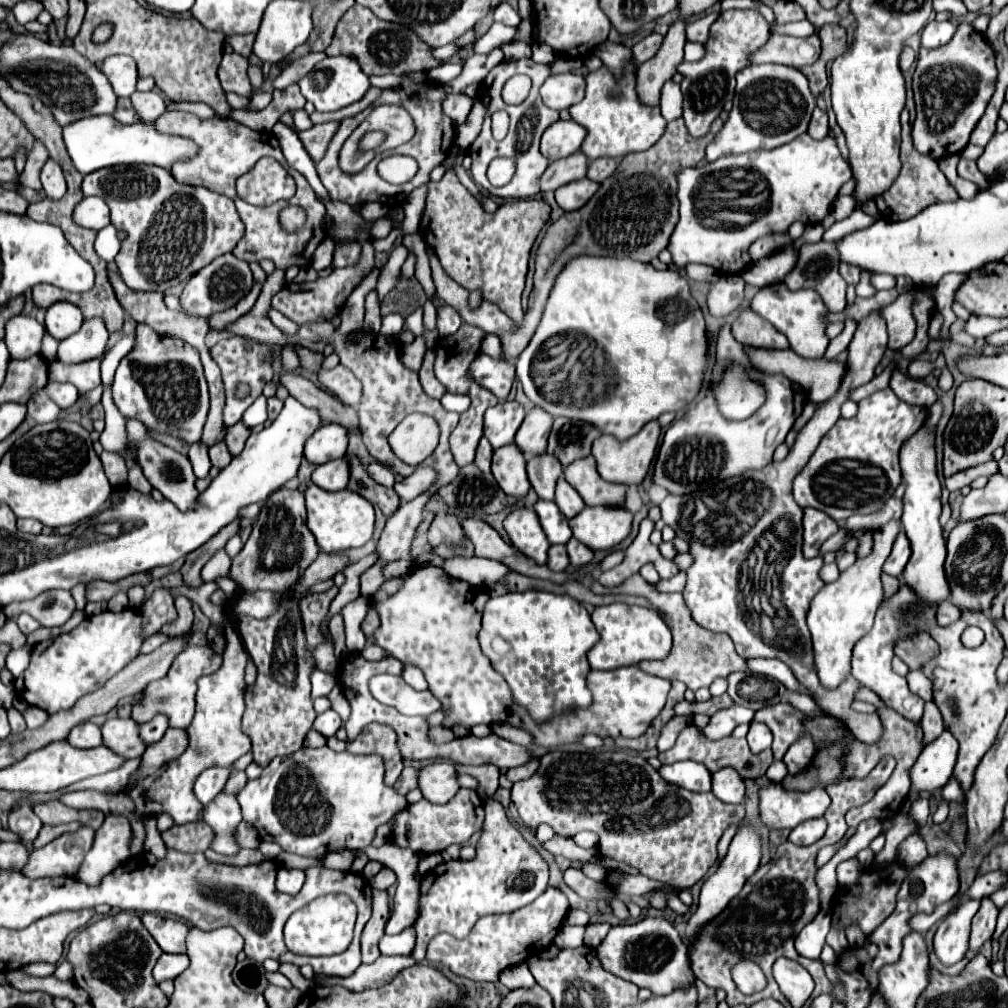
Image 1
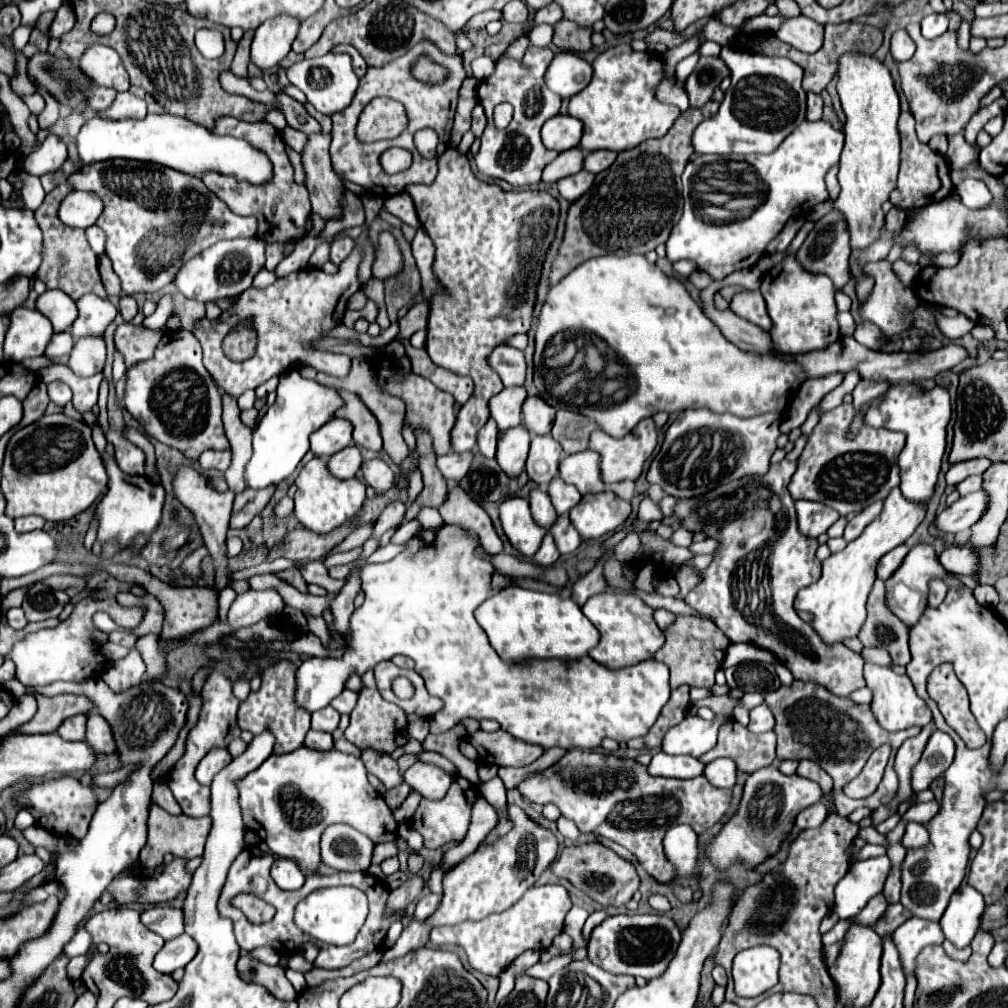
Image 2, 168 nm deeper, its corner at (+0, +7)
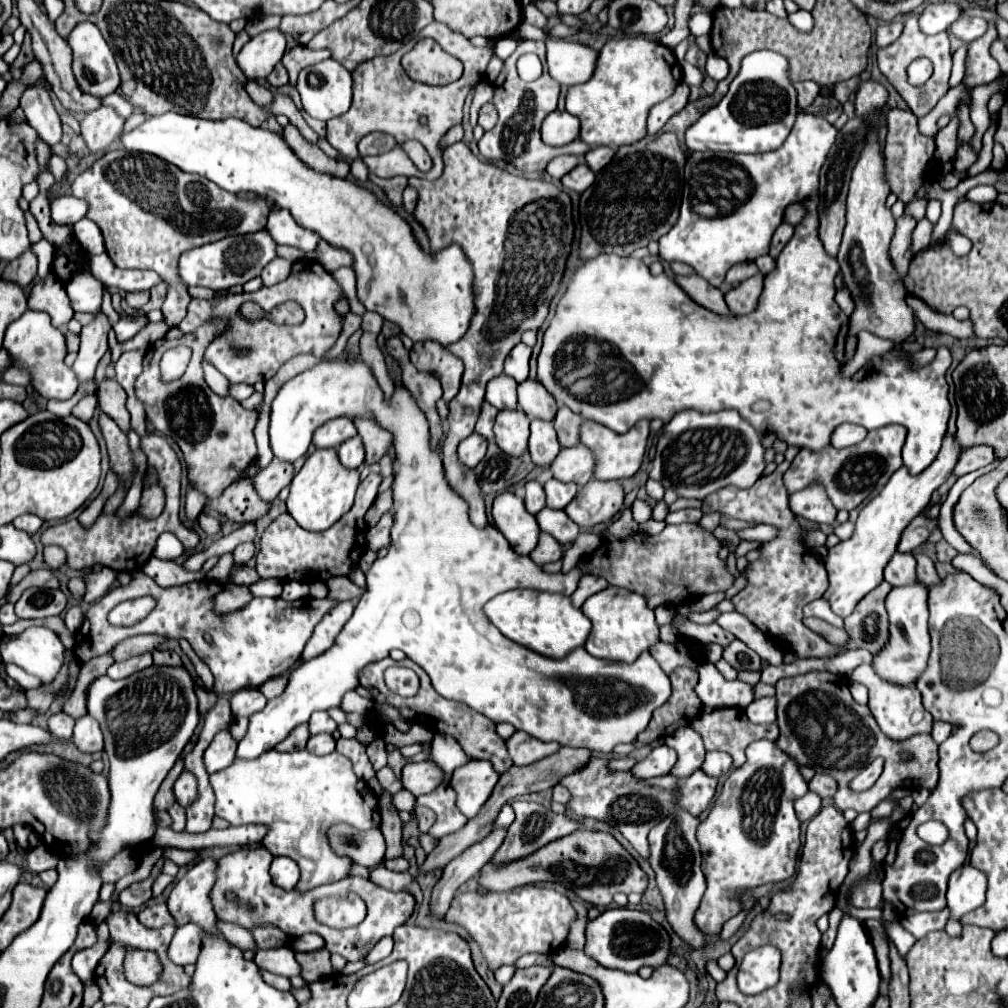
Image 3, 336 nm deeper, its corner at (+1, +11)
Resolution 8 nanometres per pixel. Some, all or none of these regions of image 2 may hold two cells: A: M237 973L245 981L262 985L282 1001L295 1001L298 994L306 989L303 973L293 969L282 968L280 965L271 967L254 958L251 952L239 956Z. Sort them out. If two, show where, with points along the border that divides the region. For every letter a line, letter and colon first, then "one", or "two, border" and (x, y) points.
A: two, border (285, 968), (285, 977), (298, 993)

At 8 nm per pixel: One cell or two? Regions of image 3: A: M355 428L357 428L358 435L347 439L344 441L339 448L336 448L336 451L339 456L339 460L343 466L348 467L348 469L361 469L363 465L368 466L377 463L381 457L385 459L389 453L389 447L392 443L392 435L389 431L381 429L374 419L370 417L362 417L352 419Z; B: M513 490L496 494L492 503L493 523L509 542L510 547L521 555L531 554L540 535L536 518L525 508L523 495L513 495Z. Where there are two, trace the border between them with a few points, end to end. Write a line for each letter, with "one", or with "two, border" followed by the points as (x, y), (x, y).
A: two, border (358, 433), (365, 453), (364, 464)
B: one

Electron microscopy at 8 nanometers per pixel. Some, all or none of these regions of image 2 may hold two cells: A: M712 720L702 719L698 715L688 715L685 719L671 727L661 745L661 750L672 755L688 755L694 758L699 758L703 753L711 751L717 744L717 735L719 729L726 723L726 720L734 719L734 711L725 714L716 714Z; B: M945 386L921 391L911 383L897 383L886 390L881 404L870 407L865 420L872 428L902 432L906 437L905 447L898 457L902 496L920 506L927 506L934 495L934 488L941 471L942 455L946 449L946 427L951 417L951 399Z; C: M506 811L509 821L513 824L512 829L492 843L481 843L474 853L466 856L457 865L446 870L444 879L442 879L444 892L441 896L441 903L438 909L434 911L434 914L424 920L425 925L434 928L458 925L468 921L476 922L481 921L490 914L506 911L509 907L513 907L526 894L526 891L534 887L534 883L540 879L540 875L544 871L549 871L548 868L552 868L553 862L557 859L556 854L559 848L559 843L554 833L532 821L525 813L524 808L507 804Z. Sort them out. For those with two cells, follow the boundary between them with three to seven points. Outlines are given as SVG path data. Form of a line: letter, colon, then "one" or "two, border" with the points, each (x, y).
A: one
B: one
C: one

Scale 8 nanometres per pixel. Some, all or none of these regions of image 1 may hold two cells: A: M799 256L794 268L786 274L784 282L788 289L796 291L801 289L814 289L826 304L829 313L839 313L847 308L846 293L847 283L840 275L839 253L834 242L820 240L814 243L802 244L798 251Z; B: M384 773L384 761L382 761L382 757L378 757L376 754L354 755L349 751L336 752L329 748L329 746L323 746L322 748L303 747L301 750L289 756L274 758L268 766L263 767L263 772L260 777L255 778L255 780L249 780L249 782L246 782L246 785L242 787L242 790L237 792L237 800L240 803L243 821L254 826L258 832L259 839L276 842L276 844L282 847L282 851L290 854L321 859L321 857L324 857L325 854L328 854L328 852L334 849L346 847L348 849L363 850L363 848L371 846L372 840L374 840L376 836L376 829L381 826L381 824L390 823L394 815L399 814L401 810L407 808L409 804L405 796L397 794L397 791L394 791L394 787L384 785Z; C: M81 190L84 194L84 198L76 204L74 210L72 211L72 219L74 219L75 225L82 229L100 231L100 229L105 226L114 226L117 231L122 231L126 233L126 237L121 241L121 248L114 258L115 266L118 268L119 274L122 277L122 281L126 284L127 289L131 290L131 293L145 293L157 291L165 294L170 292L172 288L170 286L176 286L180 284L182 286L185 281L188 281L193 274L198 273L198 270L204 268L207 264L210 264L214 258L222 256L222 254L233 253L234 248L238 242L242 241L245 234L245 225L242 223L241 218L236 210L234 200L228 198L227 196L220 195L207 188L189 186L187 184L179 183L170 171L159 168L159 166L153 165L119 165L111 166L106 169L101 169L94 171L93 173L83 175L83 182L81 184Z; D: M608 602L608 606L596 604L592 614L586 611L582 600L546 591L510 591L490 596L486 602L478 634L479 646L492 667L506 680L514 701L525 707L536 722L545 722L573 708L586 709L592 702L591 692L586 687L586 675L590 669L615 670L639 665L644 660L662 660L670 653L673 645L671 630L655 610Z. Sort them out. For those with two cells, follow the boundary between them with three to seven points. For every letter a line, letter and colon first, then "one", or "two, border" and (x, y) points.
A: one
B: one
C: two, border (84, 197), (97, 195), (105, 203), (109, 209), (110, 224)
D: two, border (591, 614), (591, 621), (599, 636), (586, 655), (591, 668)

